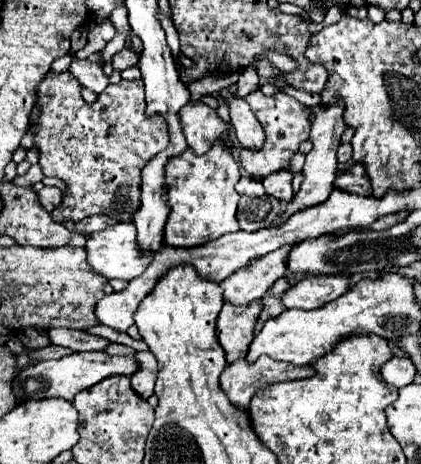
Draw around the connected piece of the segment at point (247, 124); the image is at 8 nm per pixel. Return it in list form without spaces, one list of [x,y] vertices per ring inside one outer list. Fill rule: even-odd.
[[[221,88],[219,98],[225,100],[225,104],[229,106],[231,124],[235,128],[235,136],[241,142],[241,146],[259,150],[263,146],[263,128],[257,122],[255,114],[251,112],[249,104],[243,98],[237,98],[235,94],[231,94],[227,88]]]

